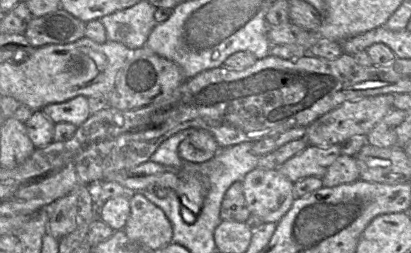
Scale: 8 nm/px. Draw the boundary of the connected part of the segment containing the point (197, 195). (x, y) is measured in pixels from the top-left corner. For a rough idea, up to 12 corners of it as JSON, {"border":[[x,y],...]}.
{"border":[[148,161],[108,174],[127,192],[174,190],[198,215],[208,176]]}

